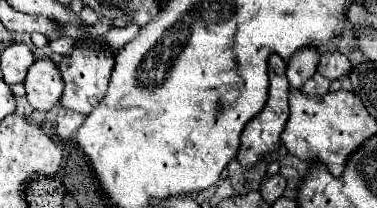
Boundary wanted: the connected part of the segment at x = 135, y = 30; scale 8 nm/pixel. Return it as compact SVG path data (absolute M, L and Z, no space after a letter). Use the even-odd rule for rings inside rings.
M127 24L127 26L121 26L121 28L113 28L109 30L105 36L103 36L103 44L109 48L109 50L115 50L115 48L121 48L123 44L131 42L137 34L139 34L139 26L137 24Z

